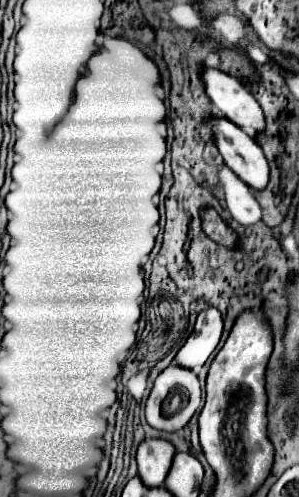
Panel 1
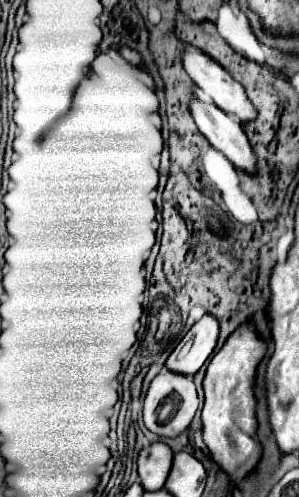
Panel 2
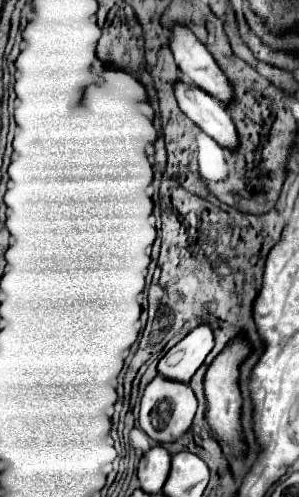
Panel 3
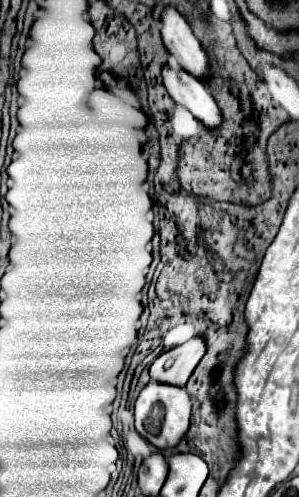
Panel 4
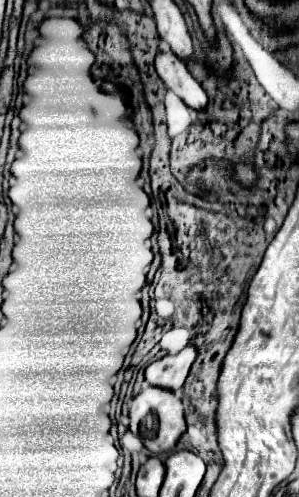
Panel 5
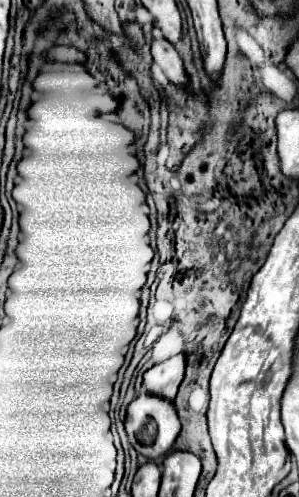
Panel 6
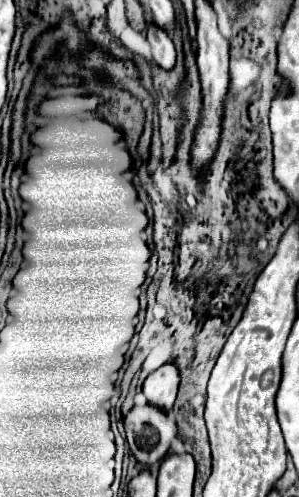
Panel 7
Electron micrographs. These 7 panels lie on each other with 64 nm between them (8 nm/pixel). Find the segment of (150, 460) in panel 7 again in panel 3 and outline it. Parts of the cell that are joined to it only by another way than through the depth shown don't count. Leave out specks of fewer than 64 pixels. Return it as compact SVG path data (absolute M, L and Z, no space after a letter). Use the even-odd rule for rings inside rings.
M158 374L144 390L144 396L140 402L140 428L160 444L174 442L190 428L192 418L196 414L196 406L198 406L198 400L190 384L176 382Z

